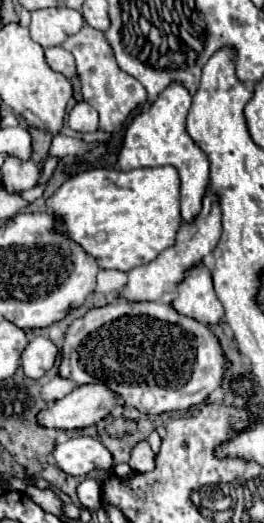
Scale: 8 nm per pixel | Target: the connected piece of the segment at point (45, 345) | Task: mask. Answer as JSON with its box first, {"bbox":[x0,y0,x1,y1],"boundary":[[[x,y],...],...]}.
{"bbox":[22,337,58,379],"boundary":[[[34,337],[22,353],[22,367],[30,379],[40,379],[56,361],[58,349],[46,337]]]}

